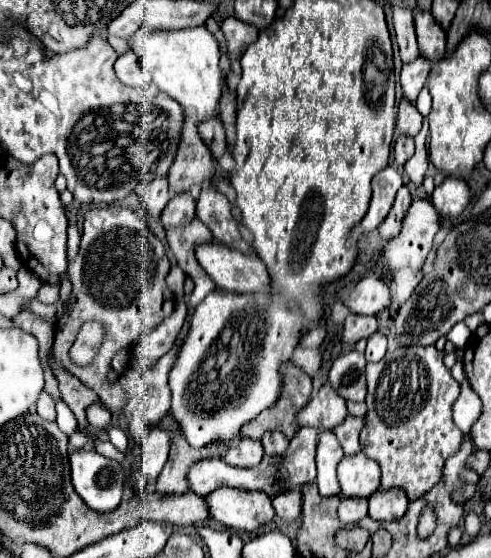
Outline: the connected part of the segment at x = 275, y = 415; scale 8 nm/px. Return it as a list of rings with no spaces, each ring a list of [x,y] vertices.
[[[285,363],[281,373],[285,373],[285,383],[279,403],[273,405],[269,411],[263,411],[253,423],[249,423],[249,427],[241,431],[241,437],[255,439],[255,435],[263,435],[269,429],[279,429],[281,433],[287,435],[287,439],[295,435],[297,431],[295,417],[311,399],[311,377],[303,373],[299,367],[295,367],[293,363]]]

